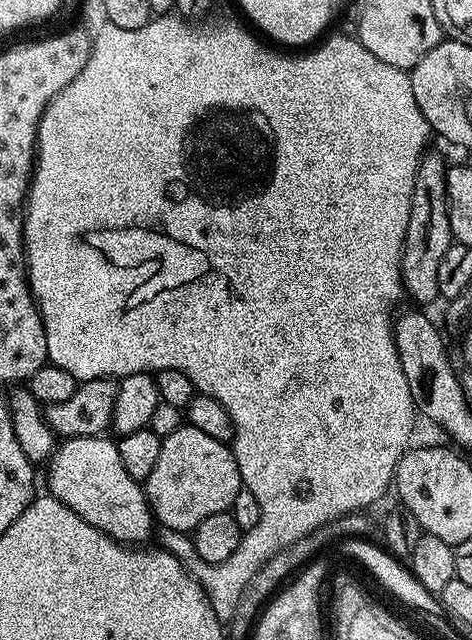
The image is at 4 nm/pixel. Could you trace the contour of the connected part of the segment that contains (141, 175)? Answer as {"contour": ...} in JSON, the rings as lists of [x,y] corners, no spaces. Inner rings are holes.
{"contour":[[[157,16],[157,17],[154,17],[154,18],[153,18],[153,19],[152,19],[152,20],[151,20],[151,21],[149,21],[149,22],[148,22],[148,24],[146,24],[146,25],[145,25],[145,26],[144,26],[144,27],[143,27],[143,28],[135,28],[135,29],[134,29],[134,30],[128,30],[128,29],[127,29],[127,28],[119,28],[119,27],[118,27],[118,26],[111,26],[111,25],[108,25],[108,24],[105,24],[105,25],[102,25],[102,27],[103,27],[103,28],[102,28],[102,30],[101,30],[101,31],[99,31],[99,32],[98,32],[98,34],[95,34],[95,41],[94,41],[94,43],[93,43],[93,51],[92,51],[92,52],[91,52],[91,56],[90,56],[90,57],[89,57],[89,59],[88,59],[88,60],[87,60],[87,64],[86,64],[86,65],[85,65],[85,67],[84,67],[84,68],[83,68],[83,72],[79,72],[79,76],[75,76],[75,80],[71,80],[71,84],[67,84],[67,88],[63,88],[63,92],[59,92],[59,96],[55,96],[55,100],[51,100],[51,104],[50,104],[50,105],[49,105],[49,106],[48,106],[48,108],[47,108],[47,109],[45,109],[45,111],[44,111],[44,112],[43,112],[43,116],[42,116],[42,117],[41,117],[41,123],[40,123],[40,124],[39,124],[39,128],[38,128],[38,129],[37,129],[37,156],[36,156],[36,159],[35,159],[35,165],[34,165],[34,167],[33,167],[33,172],[32,172],[32,175],[31,175],[31,177],[30,177],[30,179],[29,179],[29,196],[28,196],[28,198],[26,198],[26,199],[25,199],[25,269],[26,269],[26,271],[27,271],[27,273],[28,273],[28,275],[29,275],[29,287],[30,287],[30,288],[31,288],[31,292],[32,292],[32,293],[33,293],[33,298],[34,298],[34,300],[35,300],[35,301],[37,301],[37,307],[38,307],[38,308],[39,308],[39,312],[40,312],[40,313],[41,313],[41,319],[42,319],[42,320],[43,320],[43,328],[44,328],[44,329],[45,329],[45,331],[46,331],[46,332],[47,332],[47,352],[48,352],[48,353],[49,353],[49,362],[50,362],[50,363],[52,363],[52,365],[55,365],[55,366],[58,366],[58,367],[59,367],[59,368],[64,368],[64,369],[65,369],[65,371],[66,371],[66,372],[71,372],[71,376],[75,376],[75,377],[76,377],[76,378],[77,378],[77,380],[78,380],[78,383],[83,383],[83,382],[86,382],[86,381],[87,381],[87,380],[95,380],[95,379],[96,379],[96,378],[112,378],[112,379],[114,379],[114,380],[120,380],[120,379],[123,379],[123,378],[126,378],[126,377],[127,377],[127,376],[131,376],[131,375],[132,375],[132,374],[147,374],[147,373],[150,373],[150,372],[156,372],[156,371],[159,371],[159,370],[166,370],[166,369],[167,369],[167,368],[175,368],[175,372],[184,372],[184,374],[186,374],[186,376],[187,376],[187,380],[191,380],[191,384],[192,384],[192,385],[193,385],[193,388],[194,388],[194,391],[196,391],[196,393],[198,393],[198,394],[206,394],[206,395],[207,395],[207,396],[215,396],[215,400],[219,400],[219,404],[223,404],[223,408],[227,408],[227,413],[229,413],[229,415],[231,415],[231,420],[232,420],[232,421],[233,421],[233,433],[234,433],[234,436],[233,436],[233,441],[232,441],[232,443],[231,443],[231,449],[232,449],[232,451],[233,451],[233,455],[234,455],[234,456],[235,456],[235,460],[236,460],[236,461],[237,461],[237,467],[238,467],[238,468],[239,468],[239,476],[240,476],[240,477],[241,477],[241,485],[242,485],[242,487],[244,487],[244,489],[246,489],[246,490],[249,490],[249,491],[250,491],[250,492],[251,492],[251,496],[255,496],[255,500],[259,500],[259,524],[255,524],[255,528],[251,528],[251,529],[250,529],[250,530],[247,530],[247,531],[244,531],[244,533],[242,533],[242,536],[241,536],[241,543],[240,543],[240,544],[239,544],[239,548],[238,548],[238,549],[237,549],[237,550],[236,550],[236,551],[235,551],[235,552],[231,552],[231,556],[227,556],[227,560],[223,560],[223,561],[222,561],[222,562],[220,562],[220,563],[219,563],[219,564],[215,564],[215,565],[214,565],[214,566],[211,566],[211,565],[208,565],[208,564],[207,564],[207,565],[204,565],[204,566],[203,566],[203,567],[202,567],[202,568],[201,568],[201,569],[204,569],[204,570],[201,570],[201,571],[199,571],[199,572],[198,572],[198,571],[196,571],[196,574],[195,574],[195,577],[196,577],[196,579],[197,579],[197,581],[198,581],[198,582],[200,582],[200,584],[201,584],[201,586],[202,586],[202,588],[204,588],[204,590],[205,590],[205,595],[206,595],[206,596],[207,596],[207,600],[211,600],[211,608],[215,608],[215,616],[216,616],[216,617],[217,617],[217,618],[218,618],[218,619],[219,619],[219,620],[220,620],[220,622],[221,622],[221,623],[223,623],[223,624],[229,624],[229,623],[232,623],[232,621],[233,621],[233,618],[234,618],[234,616],[236,616],[236,615],[237,615],[237,609],[238,609],[238,608],[239,608],[239,600],[240,600],[240,599],[241,599],[241,597],[242,597],[242,596],[243,596],[243,592],[244,592],[244,591],[245,591],[245,590],[246,590],[246,589],[247,589],[247,588],[248,588],[248,587],[249,587],[249,585],[250,585],[250,584],[251,584],[251,580],[252,580],[252,579],[253,579],[253,577],[254,577],[254,576],[255,576],[255,572],[259,572],[259,568],[263,568],[263,564],[267,564],[267,560],[268,560],[268,559],[269,559],[269,558],[270,558],[270,557],[271,557],[271,556],[275,556],[275,555],[276,555],[276,554],[279,554],[279,553],[281,553],[281,551],[283,551],[283,550],[285,550],[285,549],[287,549],[287,547],[288,547],[288,546],[290,546],[290,545],[291,545],[291,544],[295,544],[295,540],[299,540],[299,539],[300,539],[300,538],[302,538],[302,537],[303,537],[303,536],[307,536],[307,535],[308,535],[308,534],[310,534],[310,533],[311,533],[311,532],[315,532],[315,531],[316,531],[316,530],[318,530],[318,528],[319,528],[319,527],[321,527],[321,526],[325,526],[325,525],[327,525],[327,524],[328,524],[328,522],[333,522],[333,521],[334,521],[334,520],[336,520],[336,518],[342,518],[342,517],[343,517],[343,516],[347,516],[347,515],[348,515],[348,514],[355,514],[355,513],[358,513],[358,512],[365,512],[365,509],[367,509],[367,508],[368,508],[368,506],[373,506],[373,505],[375,505],[375,504],[376,504],[376,502],[377,502],[377,501],[379,501],[379,500],[380,500],[380,498],[381,498],[381,497],[383,497],[383,496],[384,496],[384,494],[385,494],[385,493],[387,493],[387,492],[388,492],[388,490],[389,490],[389,493],[390,493],[390,490],[391,490],[391,487],[392,487],[392,486],[393,486],[393,485],[394,485],[394,482],[395,482],[395,475],[396,475],[396,472],[397,472],[397,465],[398,465],[398,464],[399,464],[399,460],[400,460],[400,459],[401,459],[401,457],[403,457],[403,456],[404,456],[404,455],[405,455],[405,451],[406,451],[406,450],[408,450],[408,449],[410,449],[410,446],[411,446],[411,442],[409,442],[409,437],[411,437],[411,436],[412,436],[412,434],[413,434],[413,418],[414,418],[414,419],[415,419],[415,407],[414,407],[414,405],[413,405],[413,397],[412,397],[412,396],[411,396],[411,388],[407,388],[407,376],[403,376],[403,368],[402,368],[402,367],[401,367],[401,365],[400,365],[400,364],[399,364],[399,352],[395,352],[395,340],[394,340],[394,339],[393,339],[393,319],[394,319],[394,317],[395,317],[395,309],[394,309],[394,310],[393,310],[393,305],[395,305],[395,304],[396,304],[396,302],[397,302],[397,301],[399,301],[399,300],[400,300],[400,298],[403,298],[403,287],[402,287],[402,284],[401,284],[401,249],[402,249],[402,248],[403,248],[403,244],[404,244],[404,243],[405,243],[405,233],[406,233],[406,232],[407,232],[407,220],[408,220],[408,219],[409,219],[409,217],[410,217],[410,216],[411,216],[411,192],[412,192],[412,191],[413,191],[413,189],[414,189],[414,188],[415,188],[415,172],[416,172],[416,171],[417,171],[417,169],[418,169],[418,168],[419,168],[419,164],[420,164],[420,163],[421,163],[421,155],[422,155],[422,154],[424,154],[424,153],[426,153],[426,150],[427,150],[427,147],[428,147],[428,146],[425,146],[425,145],[427,145],[427,144],[428,144],[428,142],[429,142],[429,138],[430,138],[430,139],[431,139],[431,131],[430,131],[430,129],[429,129],[429,125],[428,125],[428,124],[427,124],[427,120],[426,120],[426,119],[425,119],[425,117],[424,117],[424,116],[423,116],[423,112],[419,112],[419,104],[415,104],[415,92],[411,92],[411,80],[410,80],[410,79],[409,79],[409,75],[408,75],[408,73],[406,73],[406,71],[403,71],[403,70],[400,70],[400,69],[399,69],[399,68],[391,68],[391,64],[383,64],[383,60],[379,60],[379,56],[371,56],[371,52],[367,52],[367,48],[363,48],[363,44],[362,44],[362,43],[361,43],[361,42],[358,42],[358,41],[357,41],[357,39],[356,39],[356,37],[353,37],[353,36],[352,36],[352,37],[349,37],[349,36],[347,36],[347,35],[343,35],[343,34],[340,34],[340,33],[338,33],[338,32],[337,32],[337,33],[334,33],[334,34],[333,34],[333,36],[334,36],[334,38],[329,38],[329,37],[326,37],[326,38],[325,38],[325,39],[324,39],[324,41],[322,41],[322,42],[321,42],[321,43],[320,43],[320,44],[317,44],[317,45],[314,45],[314,46],[313,46],[313,47],[312,47],[312,48],[309,48],[309,49],[306,49],[306,50],[305,50],[305,51],[304,51],[304,52],[285,52],[285,53],[289,53],[289,54],[276,54],[276,52],[275,52],[275,51],[273,51],[273,50],[268,50],[268,48],[267,48],[267,47],[265,47],[265,46],[264,46],[264,44],[265,44],[265,45],[266,45],[266,43],[265,43],[265,42],[264,42],[264,41],[261,41],[261,42],[262,42],[262,43],[261,43],[261,42],[256,42],[256,40],[255,40],[255,39],[253,39],[253,38],[252,38],[252,36],[251,36],[251,35],[249,35],[249,34],[248,34],[248,32],[247,32],[247,31],[245,31],[245,30],[240,30],[240,28],[239,28],[239,27],[237,27],[237,26],[192,26],[192,24],[191,24],[191,23],[189,23],[189,22],[192,22],[192,21],[189,21],[189,20],[186,20],[186,19],[185,19],[185,18],[184,18],[184,17],[181,17],[181,16],[176,16],[176,17],[177,17],[177,18],[173,18],[173,17],[174,17],[174,16]]]}

